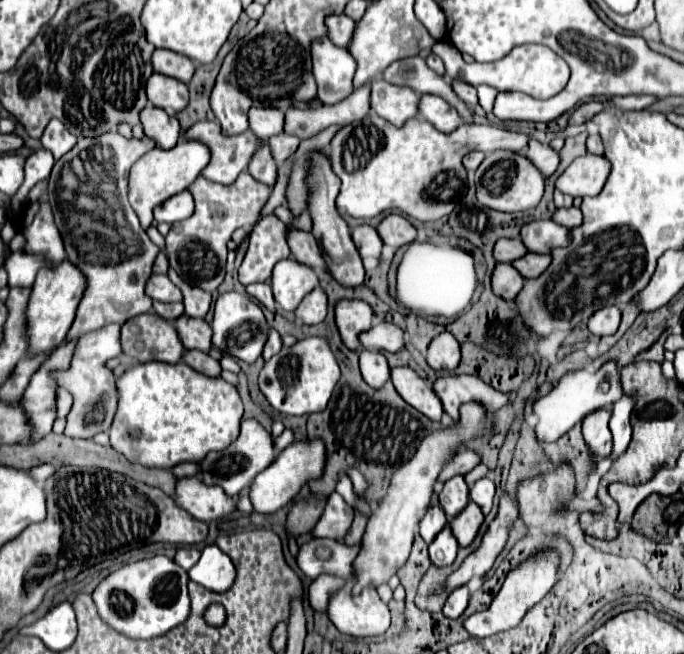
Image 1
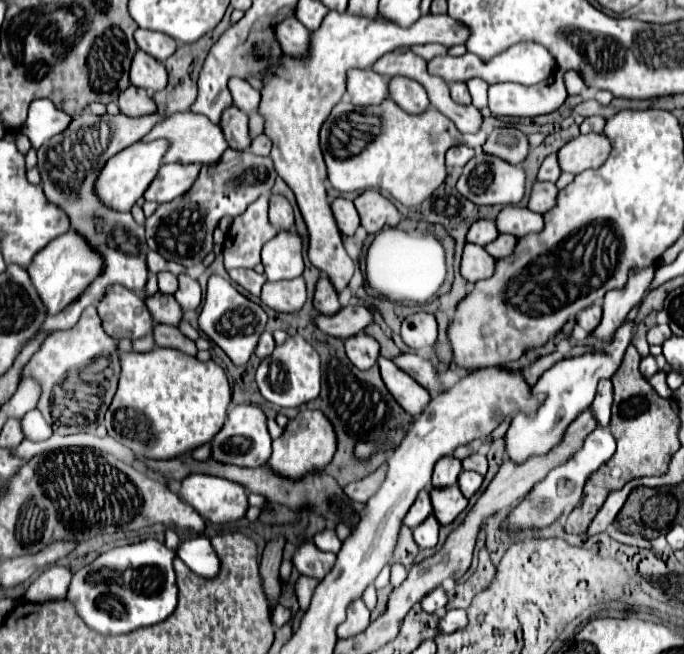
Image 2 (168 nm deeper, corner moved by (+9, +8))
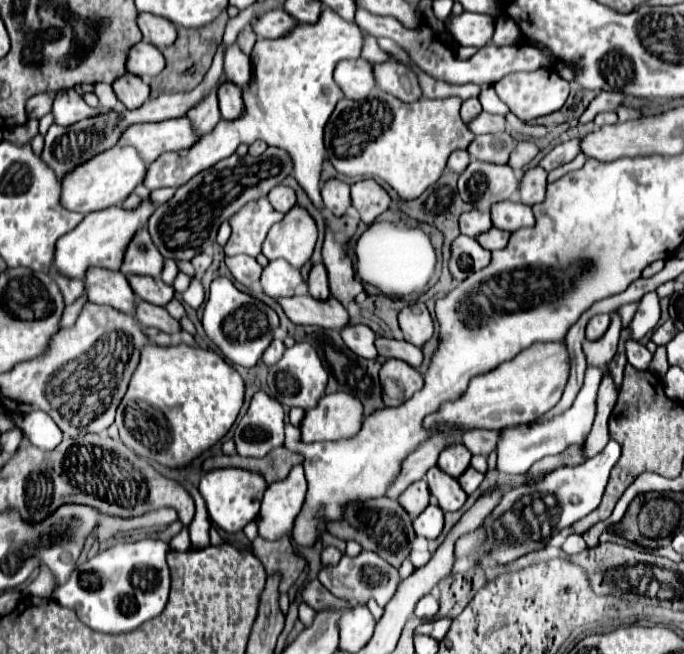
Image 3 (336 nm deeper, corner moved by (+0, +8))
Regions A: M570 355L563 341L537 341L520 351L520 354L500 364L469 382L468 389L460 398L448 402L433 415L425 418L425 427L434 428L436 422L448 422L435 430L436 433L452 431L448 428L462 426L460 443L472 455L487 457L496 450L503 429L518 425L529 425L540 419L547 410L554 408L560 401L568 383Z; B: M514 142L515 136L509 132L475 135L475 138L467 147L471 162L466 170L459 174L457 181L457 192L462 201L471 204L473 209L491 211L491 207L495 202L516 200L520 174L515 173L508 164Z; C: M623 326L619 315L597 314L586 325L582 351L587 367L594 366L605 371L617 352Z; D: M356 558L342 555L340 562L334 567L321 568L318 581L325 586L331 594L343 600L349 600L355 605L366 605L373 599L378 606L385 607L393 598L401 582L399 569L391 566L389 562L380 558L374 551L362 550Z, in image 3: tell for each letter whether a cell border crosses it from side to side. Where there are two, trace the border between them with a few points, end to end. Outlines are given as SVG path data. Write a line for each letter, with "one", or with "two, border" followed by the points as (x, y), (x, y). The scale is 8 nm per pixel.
A: two, border (462, 430), (474, 427), (502, 430)
B: two, border (471, 159), (475, 158), (491, 163), (507, 164)
C: two, border (612, 314), (603, 334), (597, 339), (585, 341)
D: one

